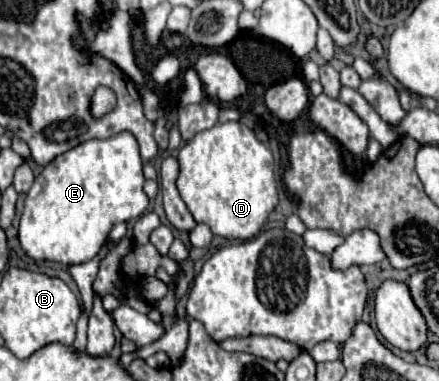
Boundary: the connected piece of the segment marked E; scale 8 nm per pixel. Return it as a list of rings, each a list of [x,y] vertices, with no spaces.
[[[124,131],[110,139],[90,139],[86,143],[80,143],[74,149],[52,159],[30,187],[18,227],[20,245],[32,259],[38,261],[58,261],[66,265],[86,263],[98,255],[112,225],[138,219],[146,211],[148,197],[142,187],[142,159],[134,135]]]

